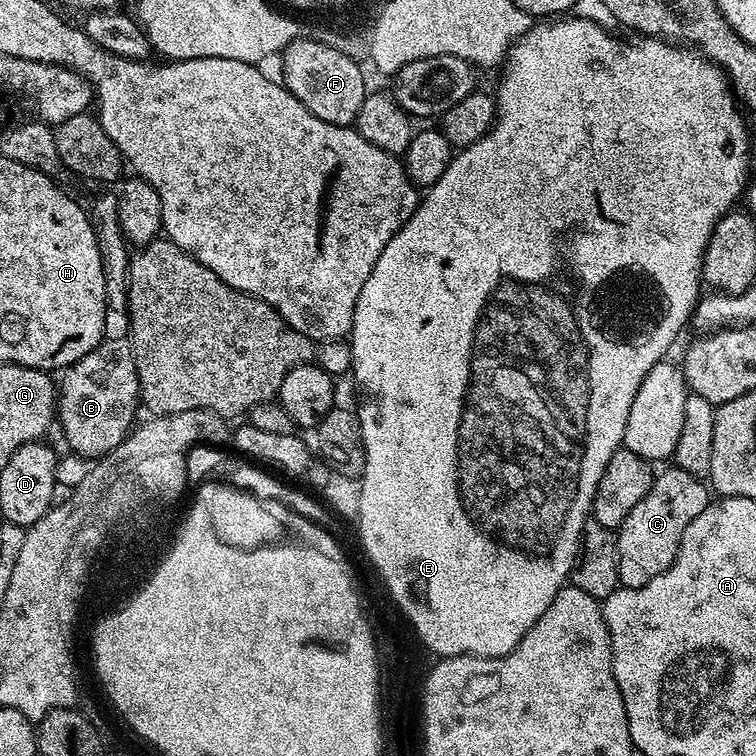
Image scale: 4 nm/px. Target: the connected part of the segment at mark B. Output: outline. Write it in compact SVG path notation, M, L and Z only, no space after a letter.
M109 335L90 354L76 364L71 364L63 373L64 381L58 384L58 428L64 431L64 440L78 456L101 458L112 452L132 432L136 416L136 404L141 403L140 383L134 366L131 339Z

